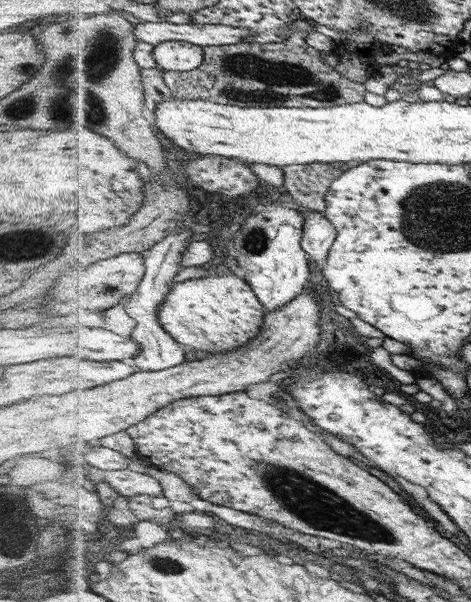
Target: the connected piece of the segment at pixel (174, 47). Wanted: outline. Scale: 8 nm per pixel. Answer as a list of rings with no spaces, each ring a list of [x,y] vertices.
[[[168,41],[156,46],[155,55],[165,71],[190,72],[204,64],[206,49],[191,42]]]

